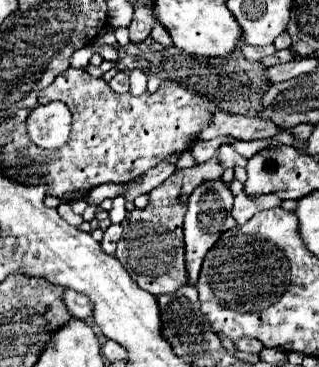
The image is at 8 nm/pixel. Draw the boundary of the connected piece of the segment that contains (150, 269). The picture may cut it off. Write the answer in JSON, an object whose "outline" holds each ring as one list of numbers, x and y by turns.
{"outline":[[213,155,207,163,201,163,191,169,179,169,163,181,157,189,149,193,149,205,145,209,133,209,127,217,129,223,123,225,123,239,119,239,117,259,123,263,131,279,151,295,163,295,177,291,187,285,187,269,185,269,185,243,183,243,183,217,187,207,187,197,191,191,209,179,219,179,223,175,223,167,217,155]]}

